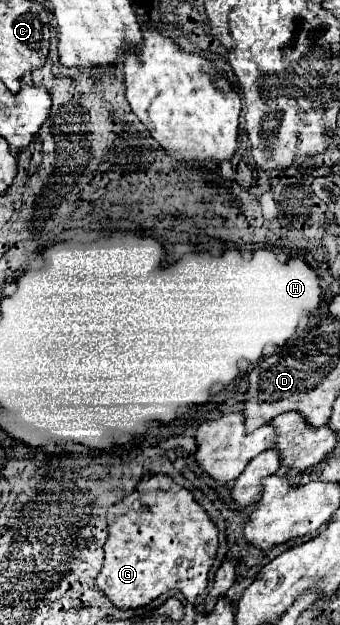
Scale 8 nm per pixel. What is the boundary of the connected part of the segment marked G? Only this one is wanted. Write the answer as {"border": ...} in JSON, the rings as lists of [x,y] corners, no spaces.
{"border":[[[149,475],[147,479],[141,479],[131,495],[109,507],[107,523],[109,537],[103,545],[103,569],[95,579],[95,587],[109,597],[117,609],[145,607],[171,589],[181,591],[185,599],[193,603],[205,591],[207,573],[217,551],[217,527],[187,489],[179,487],[165,475]]]}

